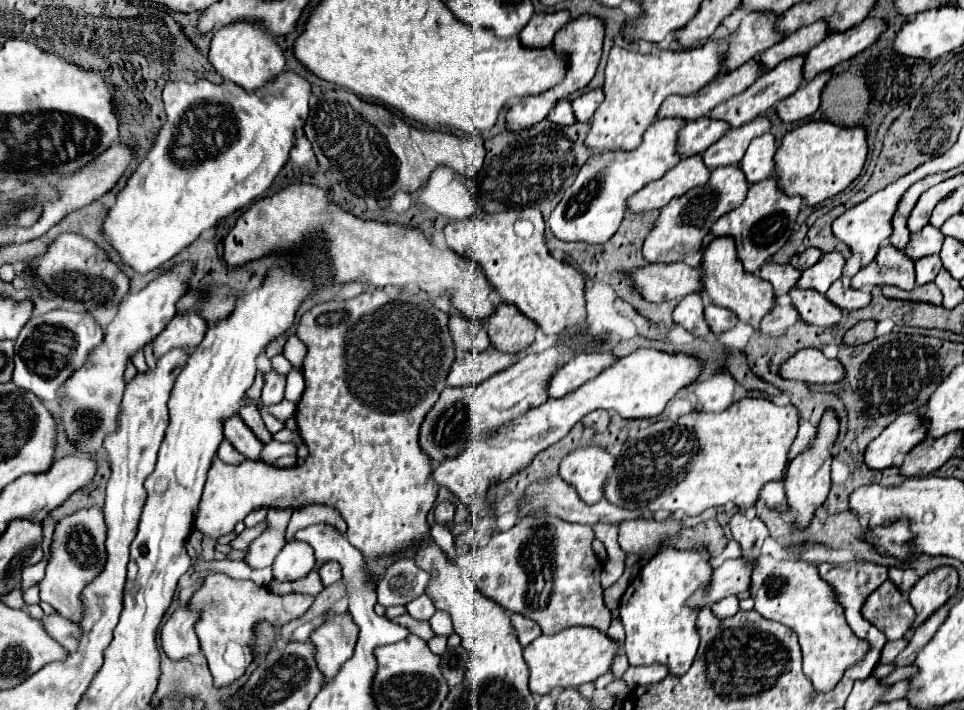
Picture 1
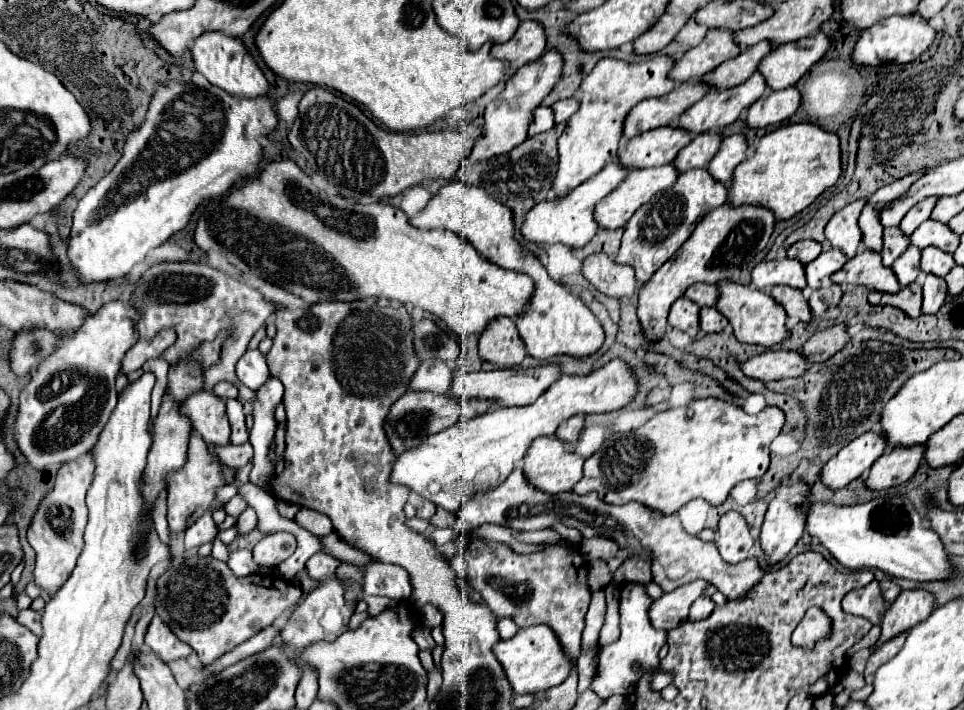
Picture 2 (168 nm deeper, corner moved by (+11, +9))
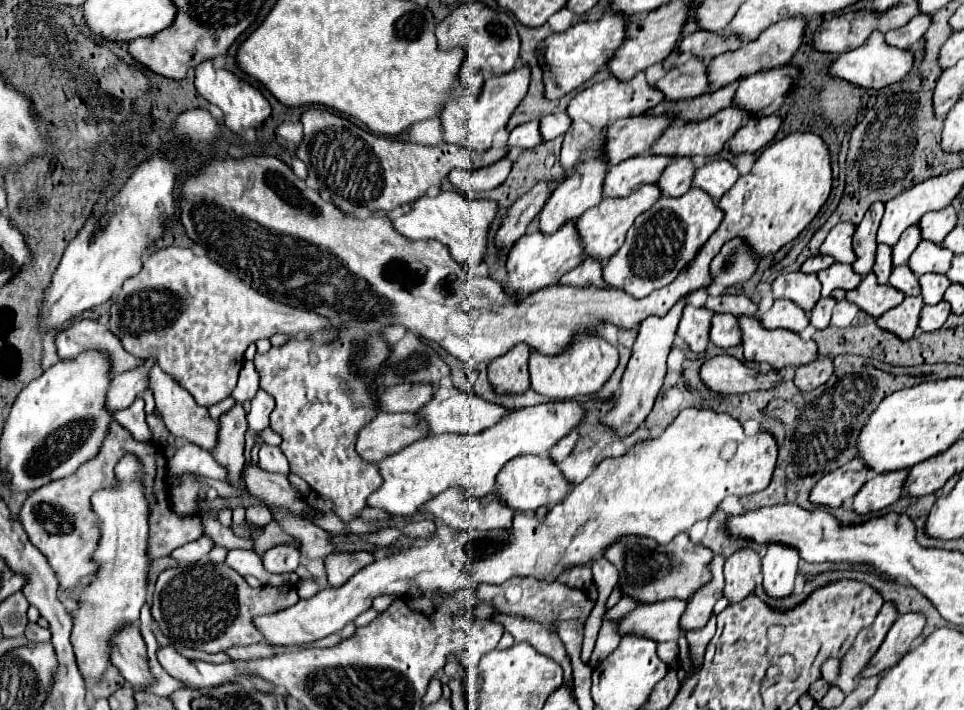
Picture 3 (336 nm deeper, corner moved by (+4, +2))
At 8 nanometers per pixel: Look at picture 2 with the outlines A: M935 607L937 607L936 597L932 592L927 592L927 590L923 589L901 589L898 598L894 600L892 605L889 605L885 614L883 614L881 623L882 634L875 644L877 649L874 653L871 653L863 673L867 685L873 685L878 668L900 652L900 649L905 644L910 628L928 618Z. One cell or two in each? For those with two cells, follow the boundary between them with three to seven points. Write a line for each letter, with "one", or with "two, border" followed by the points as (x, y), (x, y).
A: two, border (907, 631), (886, 639), (876, 647)

